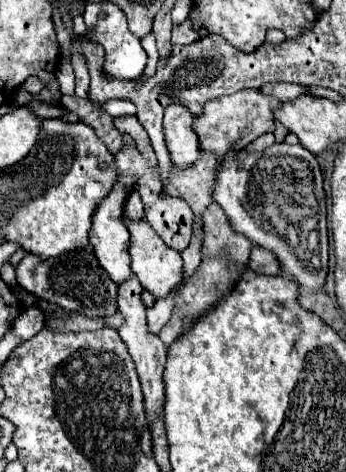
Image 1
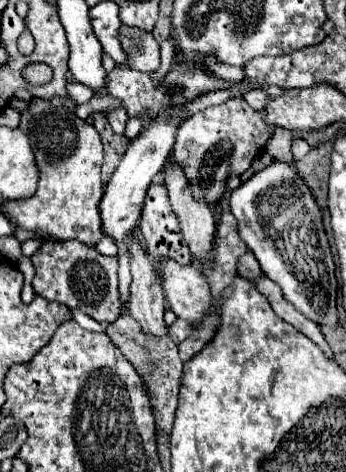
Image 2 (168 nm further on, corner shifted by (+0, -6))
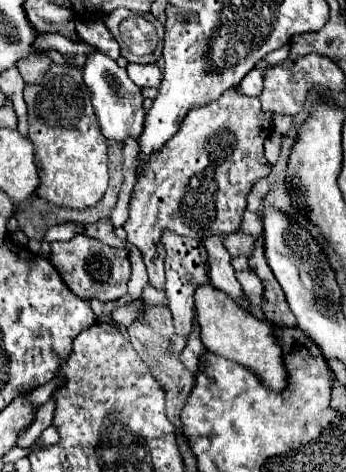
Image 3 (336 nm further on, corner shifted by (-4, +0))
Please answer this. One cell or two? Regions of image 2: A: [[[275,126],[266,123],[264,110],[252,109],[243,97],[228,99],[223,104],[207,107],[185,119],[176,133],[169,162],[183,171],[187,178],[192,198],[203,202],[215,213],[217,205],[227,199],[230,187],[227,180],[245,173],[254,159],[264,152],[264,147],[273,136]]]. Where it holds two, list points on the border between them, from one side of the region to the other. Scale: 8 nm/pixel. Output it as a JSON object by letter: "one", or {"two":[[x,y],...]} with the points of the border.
{"A":"one"}

